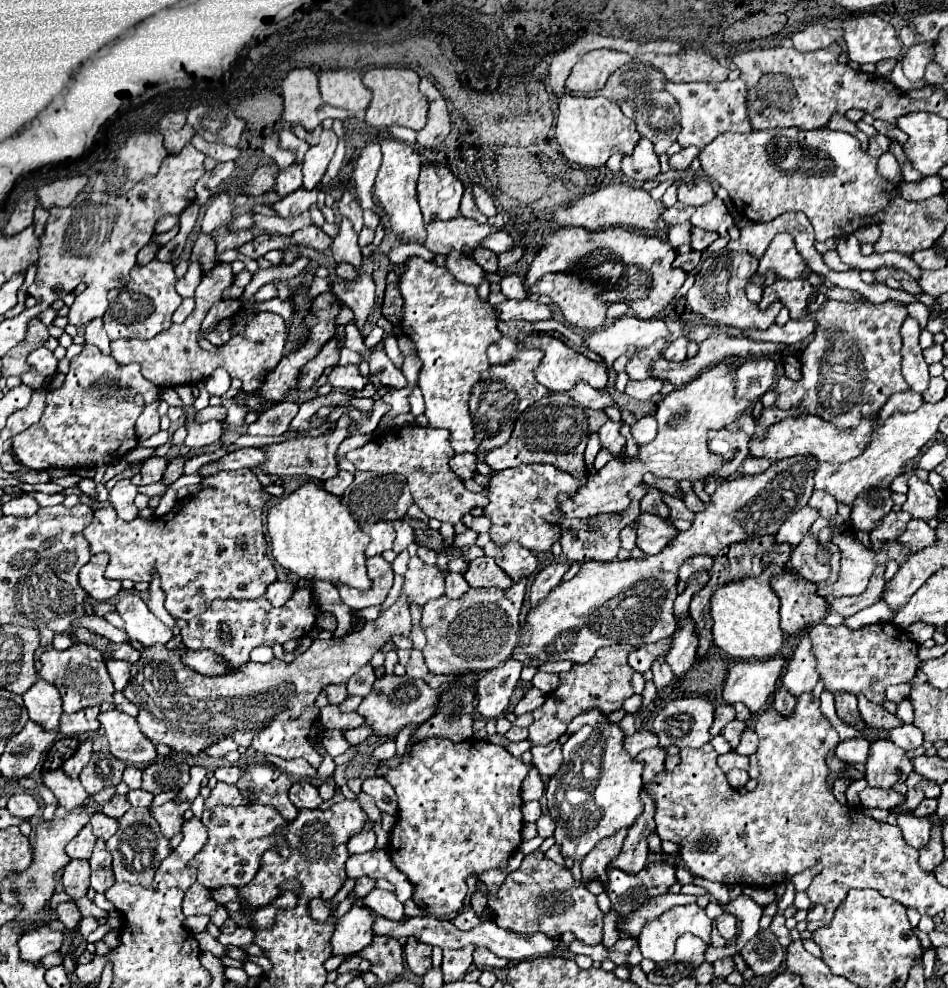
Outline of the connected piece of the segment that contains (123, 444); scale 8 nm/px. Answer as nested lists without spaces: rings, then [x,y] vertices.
[[[84,344],[84,350],[70,360],[70,372],[64,384],[46,394],[46,408],[40,422],[16,434],[12,438],[12,450],[20,464],[30,470],[76,470],[84,466],[116,464],[138,446],[134,422],[142,406],[134,404],[136,394],[142,394],[146,404],[154,402],[158,396],[158,388],[140,374],[140,366],[122,366],[96,346]]]

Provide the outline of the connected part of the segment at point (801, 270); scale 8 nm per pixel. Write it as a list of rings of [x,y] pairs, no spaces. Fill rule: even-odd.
[[[778,234],[772,244],[768,246],[766,254],[760,258],[758,274],[766,274],[766,270],[776,270],[778,278],[782,280],[794,280],[794,278],[806,278],[810,268],[798,254],[794,240],[790,234]]]

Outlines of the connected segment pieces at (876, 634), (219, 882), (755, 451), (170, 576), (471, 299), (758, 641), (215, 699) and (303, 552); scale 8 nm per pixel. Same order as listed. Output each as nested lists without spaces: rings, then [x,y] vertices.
[[[818,622],[808,634],[814,644],[820,678],[830,692],[866,694],[870,702],[882,704],[886,688],[892,684],[910,682],[920,664],[917,656],[919,645],[906,634],[894,634],[894,624],[890,622],[878,622],[858,630]]]
[[[246,804],[246,806],[238,806],[238,808],[214,806],[212,810],[204,810],[202,822],[208,828],[208,846],[204,846],[204,850],[200,854],[196,854],[196,858],[192,860],[192,866],[198,868],[198,882],[210,890],[220,888],[220,886],[248,884],[256,876],[256,870],[260,866],[260,856],[268,848],[278,848],[280,854],[284,854],[284,856],[290,854],[284,838],[280,834],[276,834],[276,828],[282,828],[286,824],[286,820],[280,818],[280,814],[276,814],[276,810],[272,810],[270,806],[260,806],[260,804]]]
[[[812,414],[804,418],[788,418],[788,422],[778,422],[776,426],[772,426],[772,430],[768,430],[764,440],[752,438],[750,456],[778,462],[782,458],[790,458],[796,454],[812,454],[814,458],[818,458],[818,462],[834,462],[834,464],[848,462],[850,458],[856,458],[870,446],[872,432],[876,428],[876,418],[878,416],[864,416],[860,424],[852,430],[838,430],[832,422],[826,422]]]
[[[220,470],[201,481],[204,488],[178,502],[172,514],[156,517],[158,520],[136,518],[136,522],[124,522],[116,516],[114,508],[100,508],[94,512],[92,524],[84,530],[84,538],[90,542],[92,554],[108,552],[110,564],[106,568],[108,578],[150,582],[152,572],[160,576],[160,586],[166,592],[166,610],[174,618],[192,620],[194,616],[208,610],[216,598],[244,598],[254,600],[264,596],[268,584],[276,580],[276,570],[268,558],[264,540],[264,504],[270,500],[262,492],[262,484],[248,470]]]
[[[412,256],[400,280],[404,300],[401,327],[416,344],[422,370],[418,386],[426,400],[424,416],[430,428],[450,430],[450,446],[454,452],[476,452],[474,426],[468,412],[468,394],[480,374],[490,366],[486,348],[502,334],[496,328],[496,314],[488,302],[482,302],[476,286],[456,282],[444,268]]]
[[[768,564],[760,576],[728,582],[710,598],[710,614],[714,620],[714,644],[728,656],[738,660],[766,660],[780,652],[784,634],[780,628],[780,601],[770,588],[770,578],[780,574],[782,568]]]
[[[388,610],[376,620],[376,622],[366,622],[366,626],[360,632],[352,632],[350,636],[344,638],[344,642],[332,638],[332,640],[314,640],[312,646],[296,656],[294,662],[286,664],[282,660],[272,660],[268,664],[254,664],[248,662],[244,668],[236,670],[234,674],[224,674],[224,676],[202,676],[196,670],[188,668],[182,662],[182,652],[180,650],[168,650],[164,644],[154,644],[150,648],[146,648],[140,656],[140,662],[132,664],[130,670],[130,680],[128,686],[124,688],[124,696],[140,708],[136,720],[138,726],[142,730],[142,734],[154,742],[154,744],[166,744],[174,750],[180,752],[190,752],[190,754],[200,754],[206,746],[232,736],[234,742],[238,746],[250,746],[252,738],[258,730],[262,730],[264,726],[268,726],[268,722],[274,718],[274,714],[278,714],[284,708],[290,708],[292,716],[302,714],[304,706],[310,706],[316,696],[320,694],[320,690],[328,684],[336,684],[336,682],[348,682],[348,678],[352,674],[356,674],[360,670],[360,666],[368,664],[372,654],[376,650],[382,648],[382,644],[386,644],[394,634],[404,634],[408,636],[410,632],[410,620],[394,620],[392,624],[388,624]]]
[[[308,480],[272,504],[268,508],[268,532],[276,562],[292,570],[298,578],[312,576],[332,584],[342,582],[358,590],[368,590],[370,582],[364,570],[368,534],[360,530],[342,500],[326,492],[318,482]]]

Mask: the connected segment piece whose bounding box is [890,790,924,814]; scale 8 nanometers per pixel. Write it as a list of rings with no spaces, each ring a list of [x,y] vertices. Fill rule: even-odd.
[[[908,790],[906,796],[904,796],[904,804],[892,808],[890,812],[894,812],[894,814],[898,814],[898,812],[912,812],[920,804],[922,798],[924,798],[924,792],[922,790]]]

